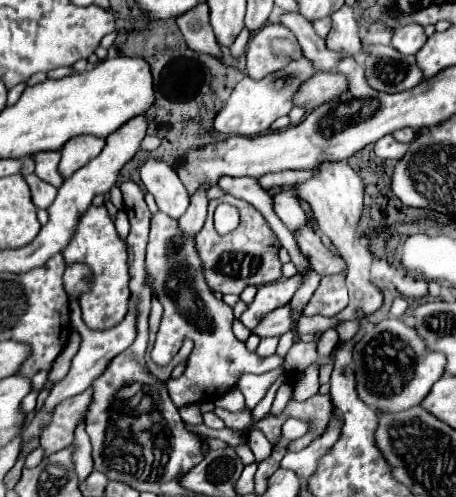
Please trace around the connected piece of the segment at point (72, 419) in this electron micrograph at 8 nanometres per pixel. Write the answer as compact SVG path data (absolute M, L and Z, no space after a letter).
M92 388L84 390L78 396L66 398L56 406L50 426L46 426L40 436L46 454L58 452L74 442L74 430L82 420L86 420L90 402L92 402Z

